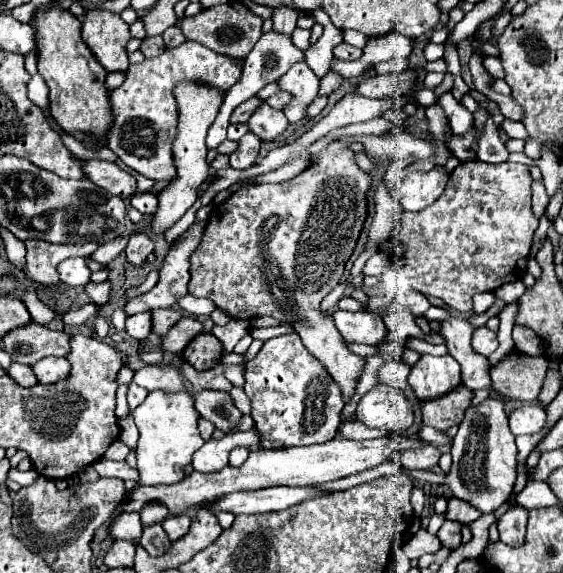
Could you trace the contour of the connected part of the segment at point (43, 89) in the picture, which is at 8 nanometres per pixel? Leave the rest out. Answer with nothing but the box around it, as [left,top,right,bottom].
[28,74,50,118]

